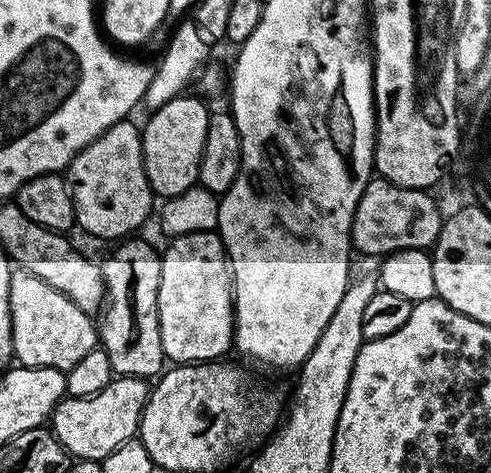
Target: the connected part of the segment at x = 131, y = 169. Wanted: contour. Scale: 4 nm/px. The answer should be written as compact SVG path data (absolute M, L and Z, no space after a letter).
M126 118L112 124L86 148L80 148L67 169L76 227L101 240L117 242L136 233L133 231L155 212L155 193L145 174L145 163L141 157L141 128L131 121Z

